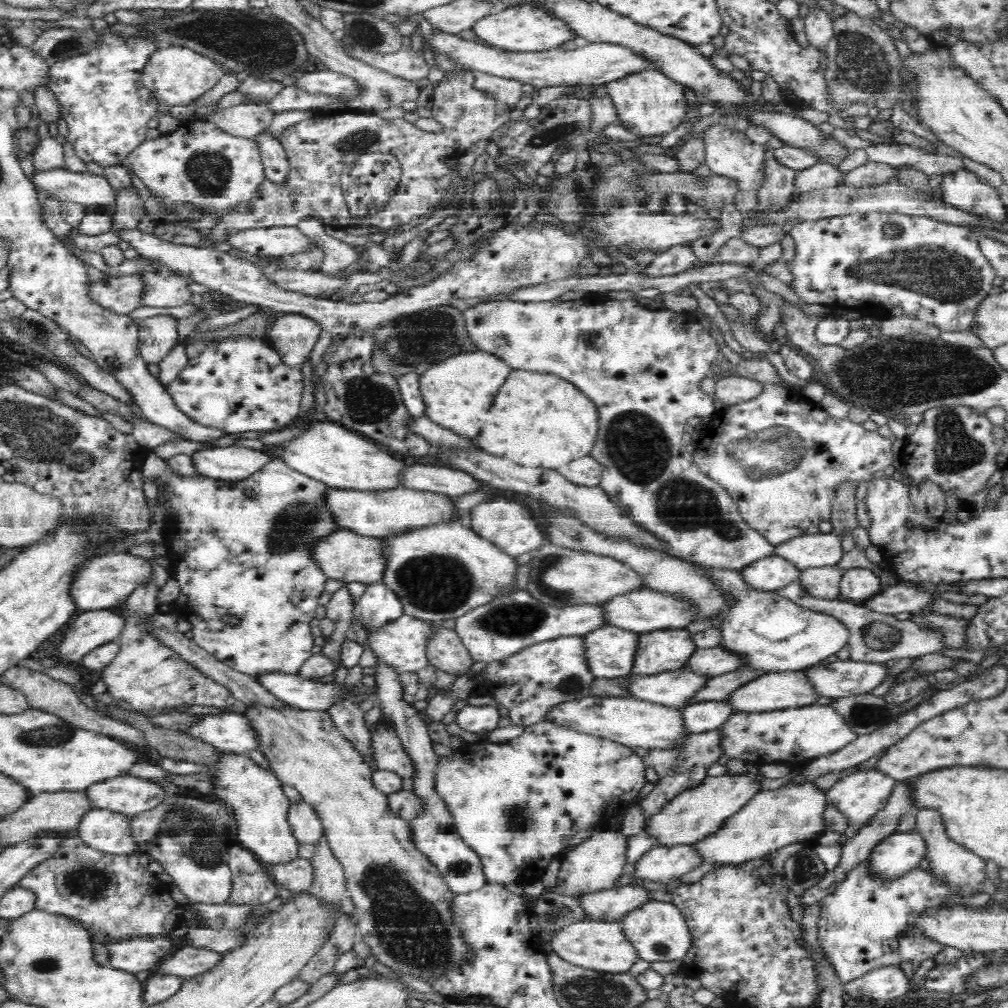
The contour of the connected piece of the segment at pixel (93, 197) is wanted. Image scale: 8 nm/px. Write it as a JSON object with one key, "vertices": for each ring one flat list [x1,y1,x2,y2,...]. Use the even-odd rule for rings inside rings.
{"vertices":[[60,169,40,174,35,172,32,182,40,192,48,193,52,199,82,204,88,211,110,217,113,226,117,226,115,220,117,193,104,175]]}

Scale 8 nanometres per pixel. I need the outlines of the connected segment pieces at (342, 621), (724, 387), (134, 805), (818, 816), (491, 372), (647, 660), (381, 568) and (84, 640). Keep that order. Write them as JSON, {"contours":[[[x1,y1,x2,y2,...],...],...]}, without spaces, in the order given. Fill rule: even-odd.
{"contours":[[[342,588,334,594,325,605,326,617,332,619,335,624,335,631,332,632,332,640,323,645,322,652,330,657,339,658,339,650,345,637,345,633,350,627,354,615,354,606,352,604,349,592]],[[724,374,715,382,716,398,732,405,758,398,763,392,763,382,736,374]],[[126,775,112,778,86,789,96,807,126,813,134,818,141,812,156,808,164,802,168,792,156,781]],[[798,781,778,788,758,791,744,806,736,812,724,827,712,837,694,843,704,855,706,861,735,865,752,859,761,859,766,854,794,844,809,843,827,831,828,803,827,790,818,788,818,784]],[[480,348,435,364,420,376,427,417,434,424,452,430,456,436,476,440,488,424,488,412,500,386,512,371,513,368,498,355]],[[686,629,644,632,631,674,648,677,681,669,688,665,696,650,692,633]],[[344,528,328,536,314,550,314,559,322,565,328,578,349,582,376,584,383,580,390,564,390,541,385,537,364,536]],[[120,609,84,611,69,624,64,640,55,656,63,663,77,662,83,654,109,640,118,639,126,617]]]}

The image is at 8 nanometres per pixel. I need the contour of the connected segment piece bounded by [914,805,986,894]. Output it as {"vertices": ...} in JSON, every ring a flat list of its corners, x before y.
{"vertices":[[922,805,914,810,916,814,916,829,923,834,928,847,927,857,930,858,931,871,936,876,944,876,950,884,968,885,976,894,982,892,982,882,985,879,986,860,978,856,968,847,954,841,946,831,942,811,938,807]]}

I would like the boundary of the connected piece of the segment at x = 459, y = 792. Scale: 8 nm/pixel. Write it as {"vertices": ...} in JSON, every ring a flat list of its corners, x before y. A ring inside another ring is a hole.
{"vertices":[[543,719,525,726,518,738,508,742,486,742,438,756,433,791,444,801,462,839,480,853,487,881,529,883,552,872,559,853,577,832,605,820,608,812,630,807,647,782,645,769,643,758,632,747]]}

